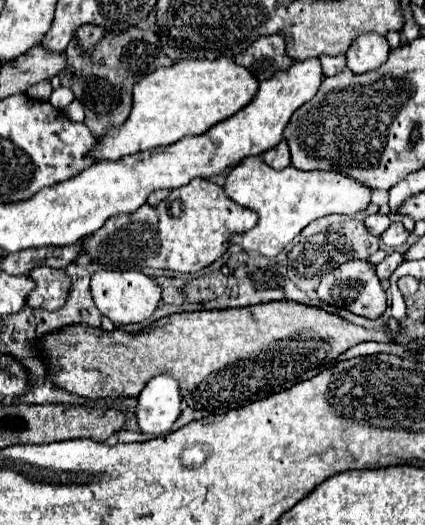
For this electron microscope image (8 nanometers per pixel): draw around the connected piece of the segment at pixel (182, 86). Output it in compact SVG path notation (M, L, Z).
M218 57L214 61L210 59L184 59L170 67L158 69L154 73L148 73L144 79L140 79L134 85L134 107L128 117L128 121L120 127L112 127L106 131L106 135L98 141L98 145L92 149L92 155L96 161L116 161L124 155L132 155L136 151L146 151L160 145L172 145L180 141L186 135L202 135L216 123L236 115L240 109L244 109L258 91L258 79L246 71L246 67L234 63L232 57Z

